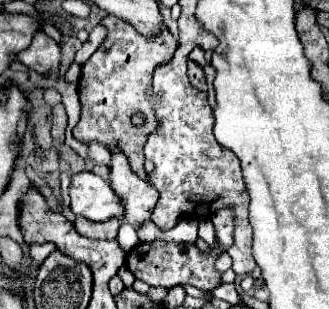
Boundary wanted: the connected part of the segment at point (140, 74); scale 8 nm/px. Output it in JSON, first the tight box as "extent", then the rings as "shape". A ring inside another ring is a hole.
{"extent":[72,16,176,184],"shape":[[[104,16],[100,24],[106,28],[106,38],[92,58],[82,66],[82,76],[78,82],[82,116],[72,134],[84,144],[100,142],[106,148],[118,146],[122,154],[128,156],[130,168],[150,184],[144,170],[142,152],[146,136],[158,130],[158,118],[154,116],[154,108],[150,108],[150,76],[154,74],[156,66],[168,64],[168,60],[174,56],[176,40],[170,32],[158,36],[156,40],[146,40],[130,24],[116,16]],[[138,110],[146,116],[144,128],[134,128],[130,122],[132,114]]]}

